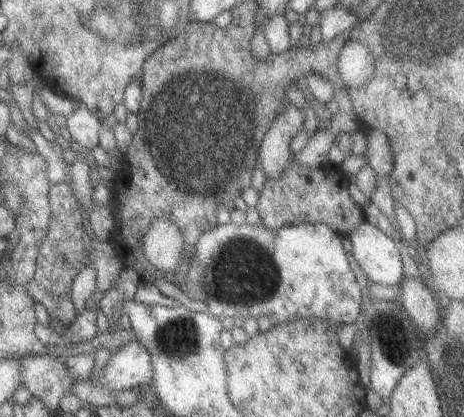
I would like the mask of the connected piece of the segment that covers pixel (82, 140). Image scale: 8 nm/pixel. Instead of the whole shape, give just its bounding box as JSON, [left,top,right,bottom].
[65,102,102,149]

